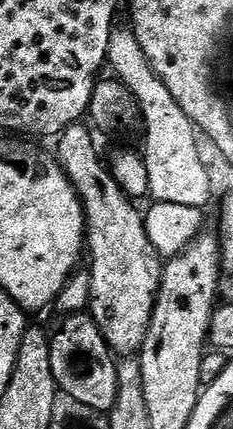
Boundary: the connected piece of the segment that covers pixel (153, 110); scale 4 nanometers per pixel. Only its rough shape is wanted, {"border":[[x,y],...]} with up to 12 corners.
{"border":[[116,24],[107,65],[146,130],[144,161],[109,157],[131,198],[203,209],[210,178],[197,129]]}

